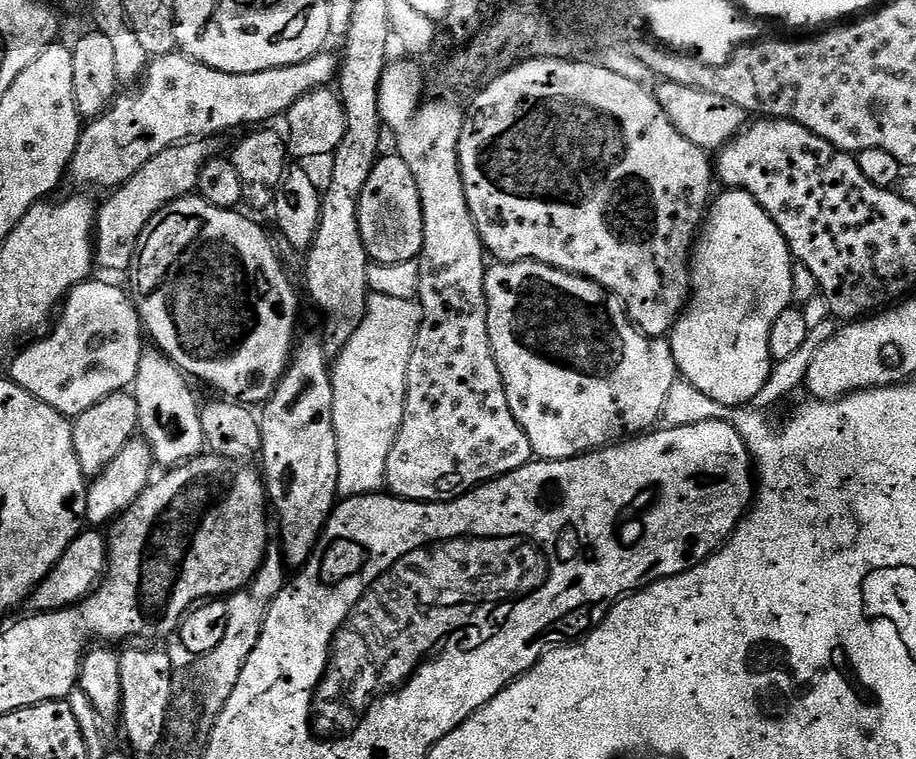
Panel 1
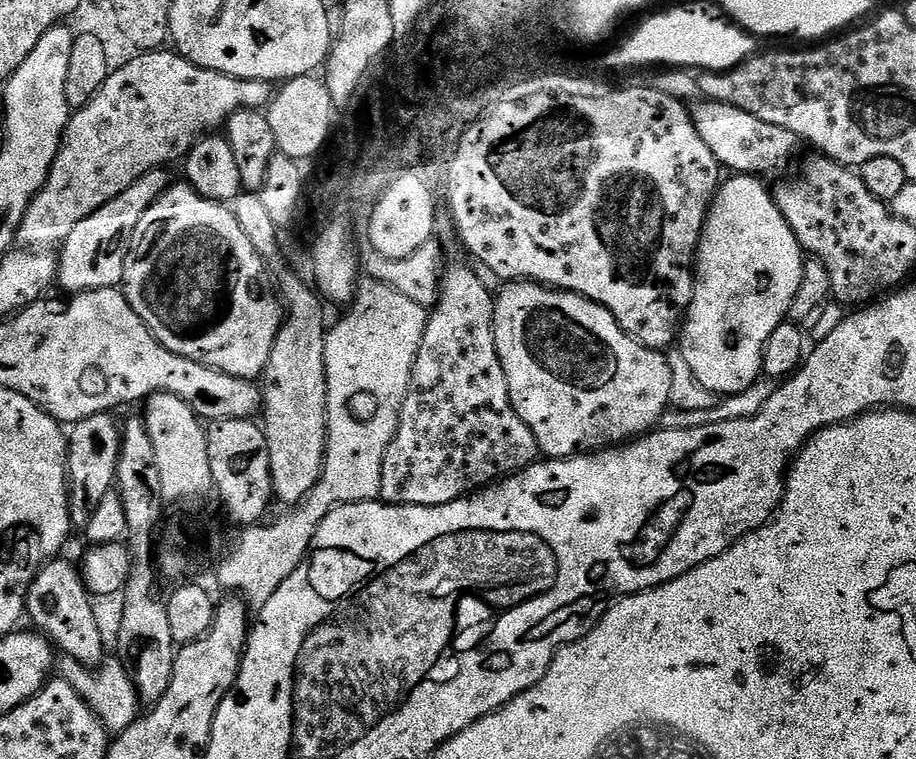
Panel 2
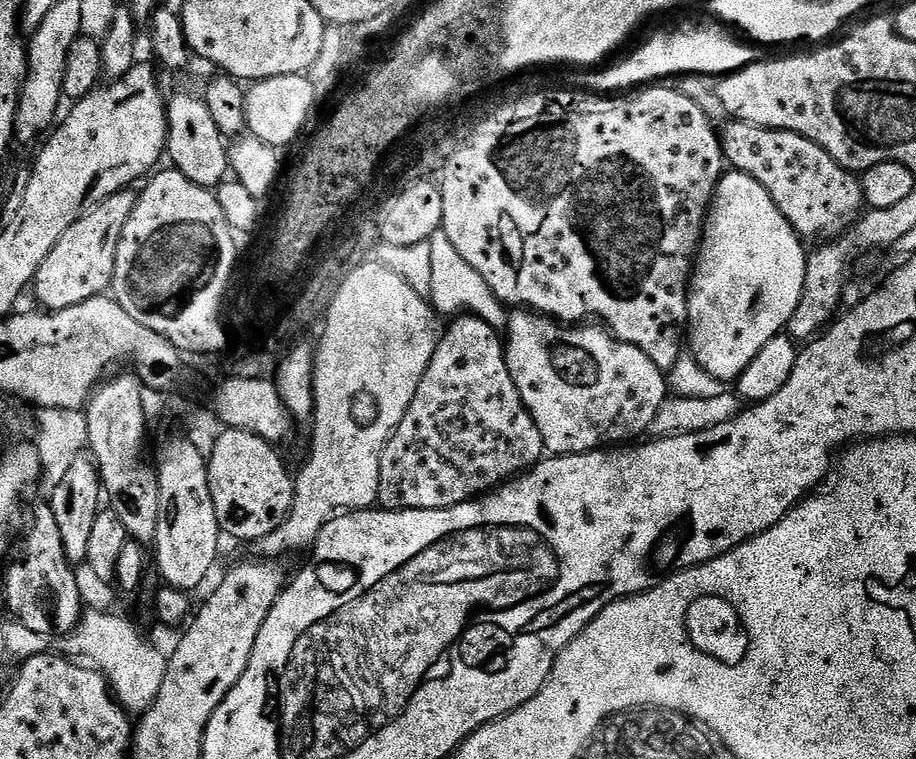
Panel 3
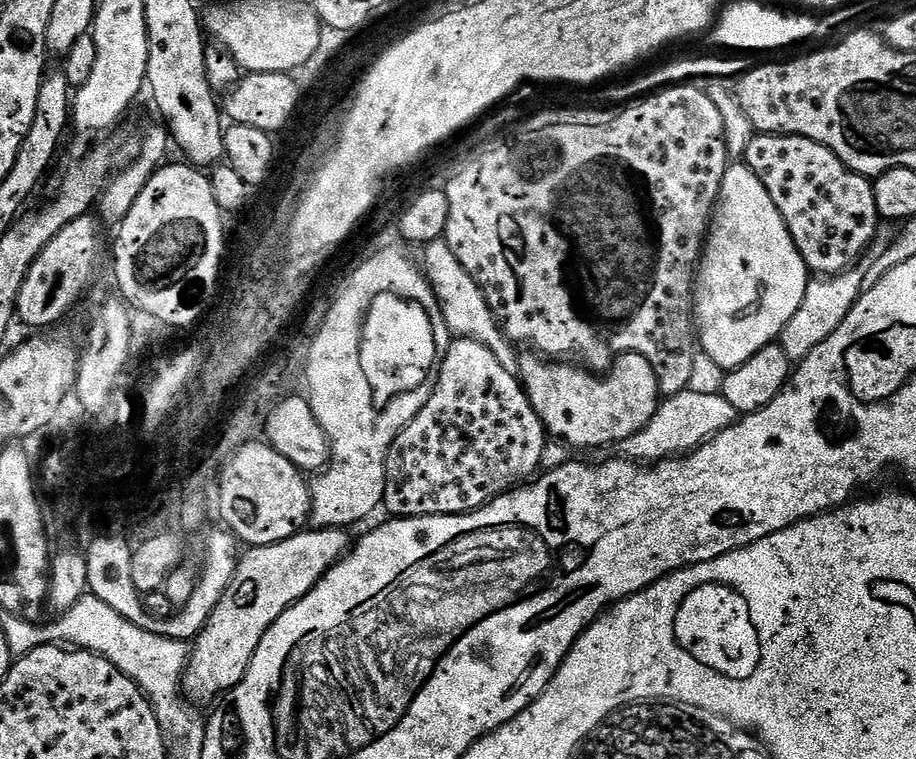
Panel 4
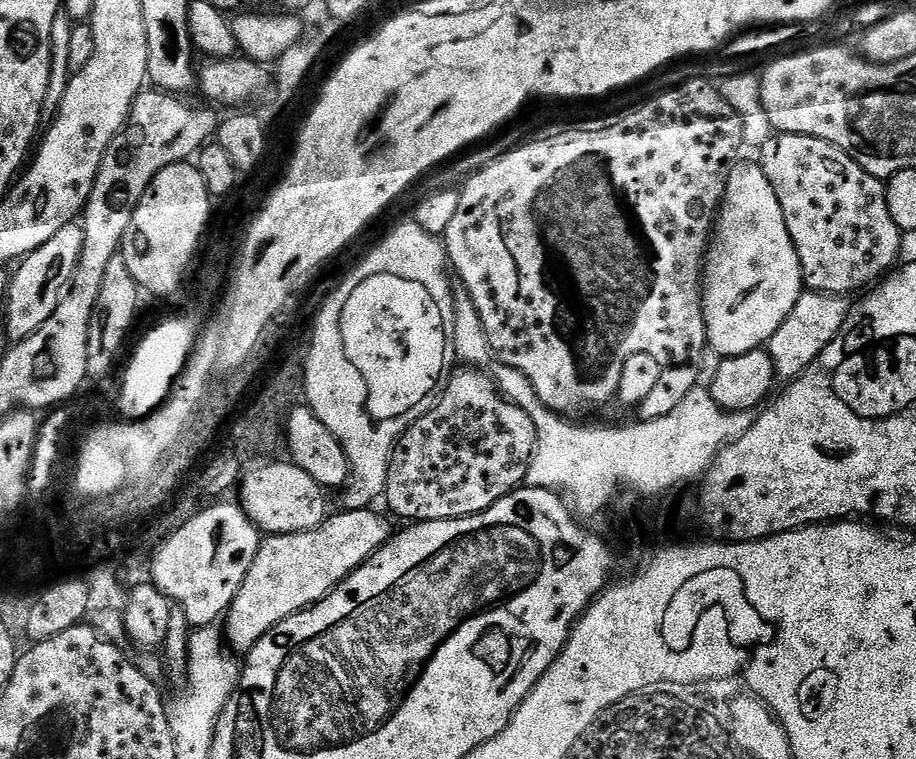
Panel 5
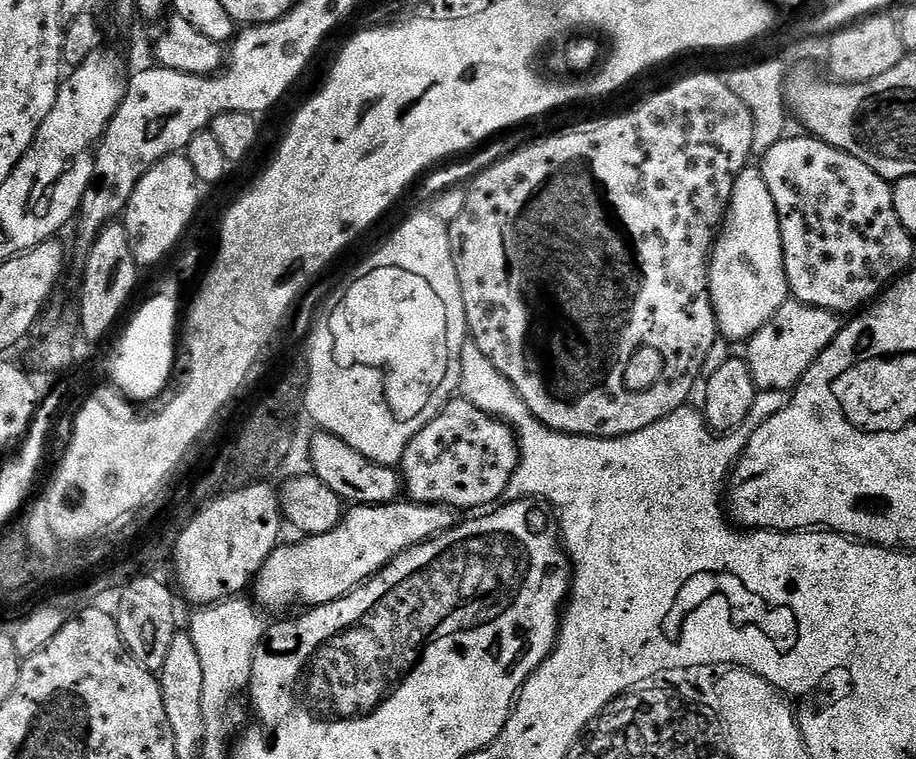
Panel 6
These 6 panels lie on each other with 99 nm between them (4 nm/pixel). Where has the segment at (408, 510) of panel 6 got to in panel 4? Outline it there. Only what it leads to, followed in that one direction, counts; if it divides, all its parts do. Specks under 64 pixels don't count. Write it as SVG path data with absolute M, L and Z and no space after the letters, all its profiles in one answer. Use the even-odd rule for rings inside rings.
M339 528L305 530L282 542L274 542L270 546L249 547L245 551L248 553L245 556L243 553L237 559L236 572L232 575L232 581L226 586L218 606L214 606L202 631L195 633L196 645L194 643L191 645L182 681L183 695L189 701L212 699L215 701L221 694L231 693L233 688L239 686L258 650L258 642L262 642L266 630L270 630L270 626L274 626L274 622L288 607L300 601L336 565L336 561L350 547L348 535L347 531Z

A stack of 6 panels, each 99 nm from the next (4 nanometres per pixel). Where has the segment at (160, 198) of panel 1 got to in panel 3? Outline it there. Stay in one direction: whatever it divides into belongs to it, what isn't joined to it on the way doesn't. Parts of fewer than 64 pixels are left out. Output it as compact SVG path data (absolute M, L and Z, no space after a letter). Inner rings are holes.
M125 190L106 198L98 206L94 206L62 238L58 238L58 246L46 254L46 262L36 272L34 289L36 288L36 300L41 309L49 312L66 310L70 306L78 306L78 302L86 302L95 296L103 296L112 287L114 278L114 262L118 254L118 242L122 238L122 230L126 230L126 222L130 222L130 214L134 214L137 193L132 190Z

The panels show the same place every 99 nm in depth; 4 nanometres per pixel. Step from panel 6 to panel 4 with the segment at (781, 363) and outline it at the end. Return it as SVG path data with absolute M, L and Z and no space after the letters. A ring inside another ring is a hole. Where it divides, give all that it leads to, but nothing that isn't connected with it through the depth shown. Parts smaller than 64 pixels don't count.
M853 266L848 271L841 272L838 276L816 276L809 279L806 286L806 298L802 298L802 306L798 306L798 314L794 314L794 318L790 318L790 322L783 328L778 337L780 348L788 355L789 361L799 362L804 360L806 354L810 354L810 350L822 346L822 342L826 338L830 338L830 334L834 334L834 330L838 330L838 326L842 326L846 314L850 314L850 310L858 302L862 292L863 277L864 268Z

